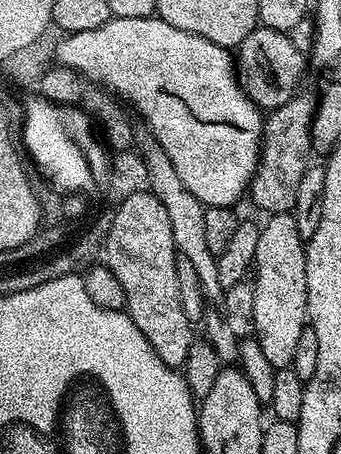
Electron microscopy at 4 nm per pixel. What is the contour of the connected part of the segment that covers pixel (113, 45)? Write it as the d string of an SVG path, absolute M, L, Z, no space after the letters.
M115 16L108 19L102 28L94 28L90 32L78 32L61 37L61 42L56 46L55 61L61 66L68 66L72 70L78 71L85 76L89 82L96 83L97 86L111 92L115 97L128 102L148 121L151 137L170 156L170 164L174 164L174 172L178 172L178 177L198 200L203 202L205 207L210 206L230 206L235 207L236 201L240 197L249 193L252 185L252 177L256 174L256 165L260 162L260 143L264 136L264 118L262 117L261 107L257 106L255 101L250 97L248 91L243 90L240 86L239 77L234 69L234 58L225 47L214 44L202 36L194 36L166 24L159 16L151 18L117 18Z

